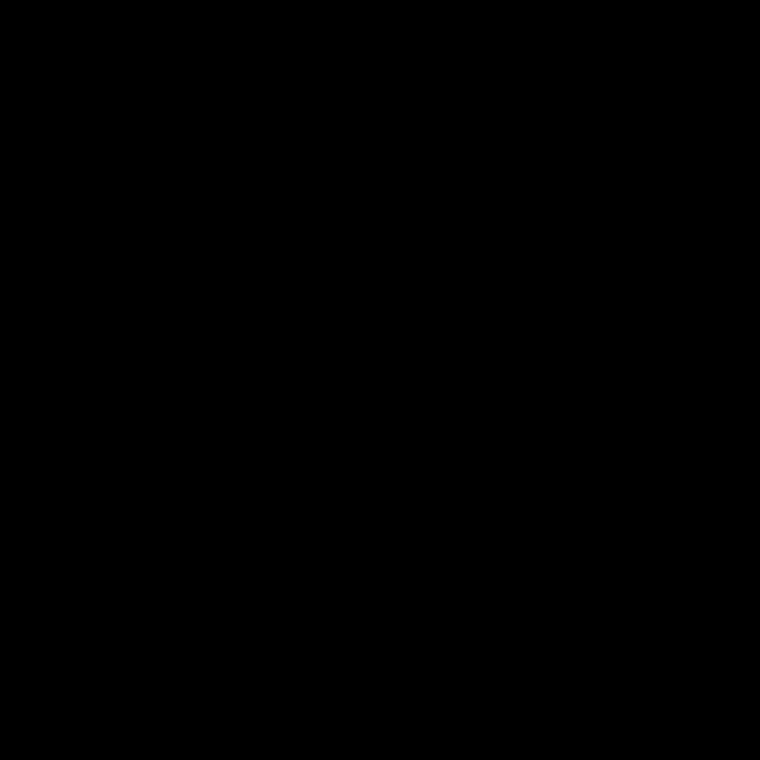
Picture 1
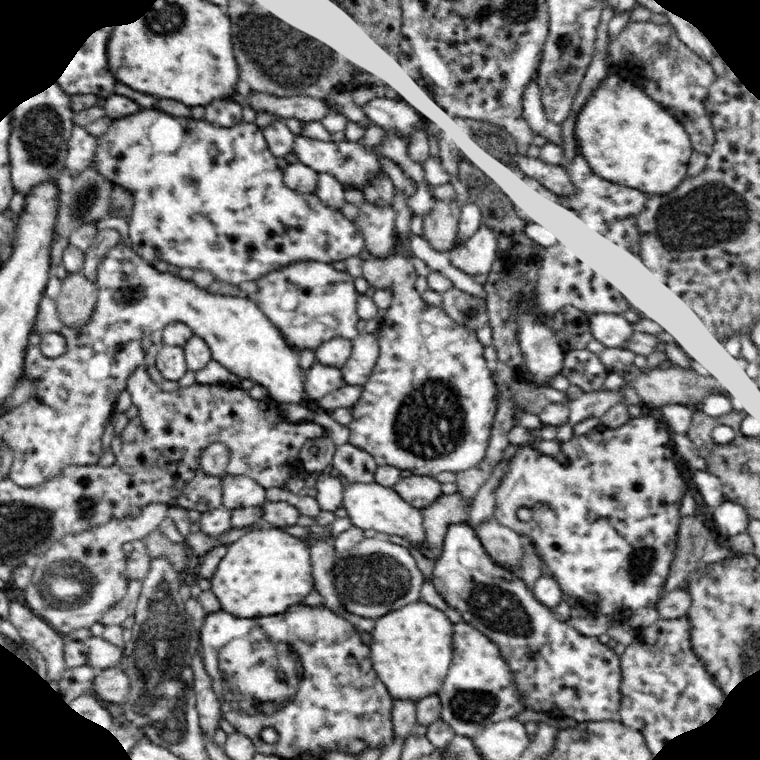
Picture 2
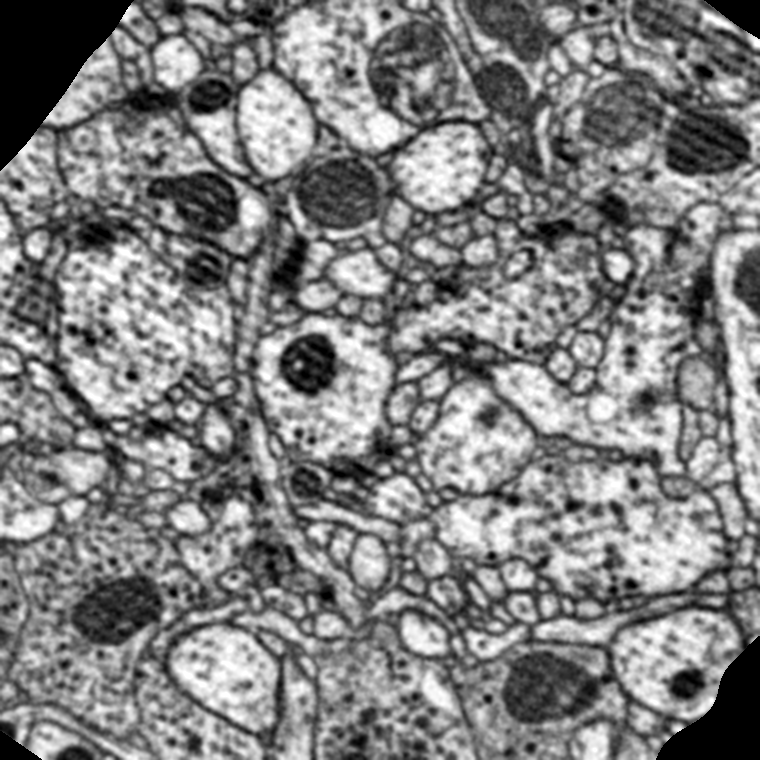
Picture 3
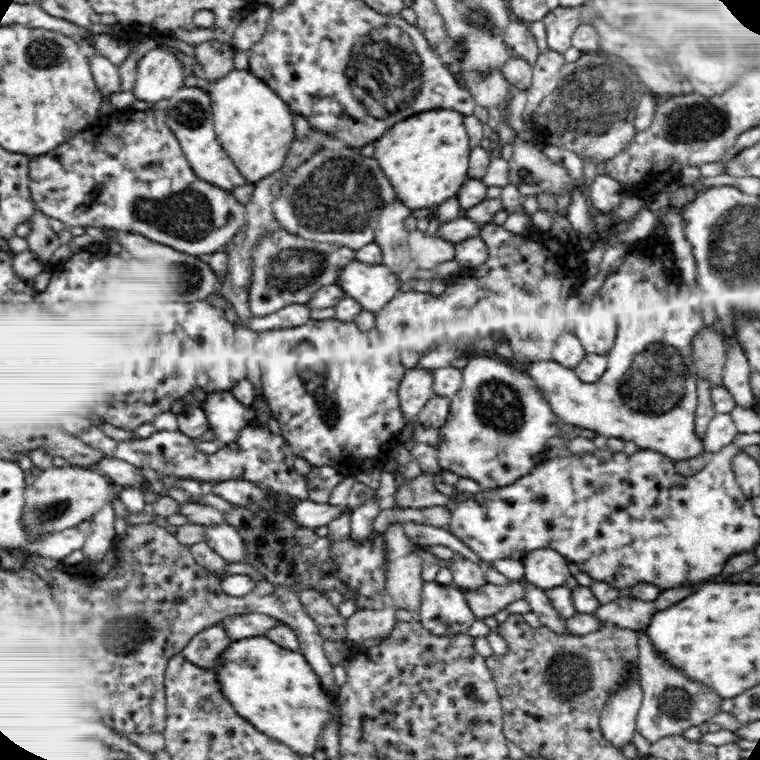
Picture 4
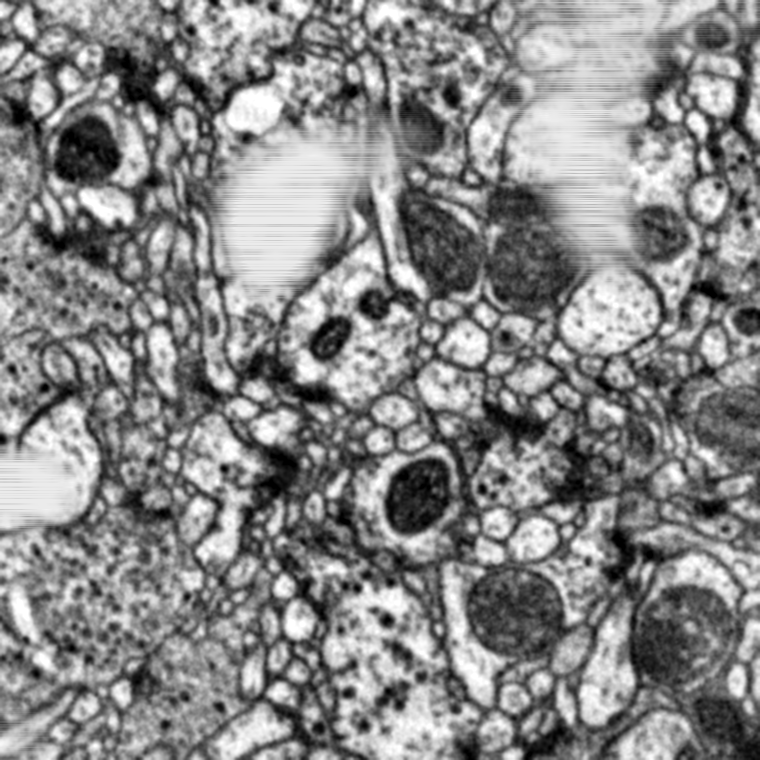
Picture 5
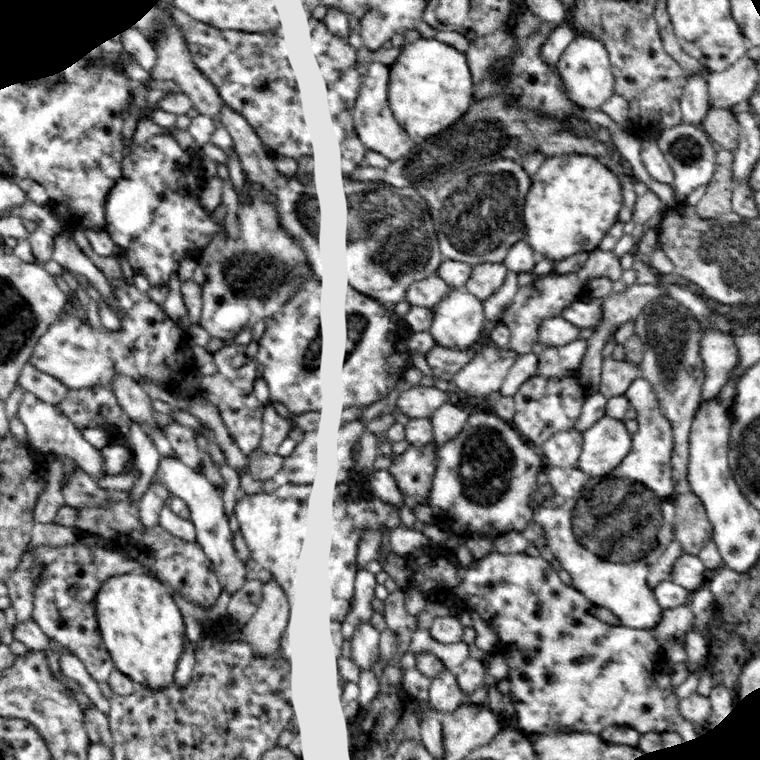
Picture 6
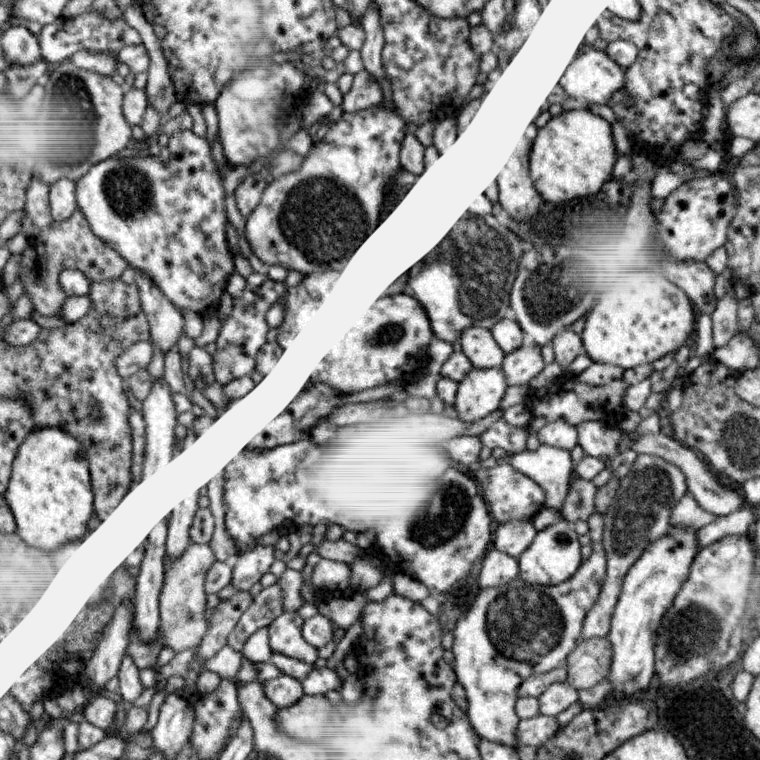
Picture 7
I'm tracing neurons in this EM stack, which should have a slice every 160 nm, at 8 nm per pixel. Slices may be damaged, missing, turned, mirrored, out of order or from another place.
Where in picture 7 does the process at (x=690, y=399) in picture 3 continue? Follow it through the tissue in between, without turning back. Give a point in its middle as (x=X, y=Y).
(x=589, y=662)

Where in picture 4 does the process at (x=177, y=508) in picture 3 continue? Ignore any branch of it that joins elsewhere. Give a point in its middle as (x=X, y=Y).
(x=226, y=541)

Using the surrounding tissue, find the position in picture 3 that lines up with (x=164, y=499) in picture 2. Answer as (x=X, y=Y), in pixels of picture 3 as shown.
(x=550, y=219)

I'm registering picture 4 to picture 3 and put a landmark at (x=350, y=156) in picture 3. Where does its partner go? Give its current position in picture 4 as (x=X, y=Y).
(x=328, y=159)

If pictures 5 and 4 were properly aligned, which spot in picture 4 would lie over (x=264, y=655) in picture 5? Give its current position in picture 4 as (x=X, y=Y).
(x=564, y=620)

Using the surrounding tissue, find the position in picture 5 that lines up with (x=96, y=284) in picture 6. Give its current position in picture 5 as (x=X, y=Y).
(x=184, y=163)

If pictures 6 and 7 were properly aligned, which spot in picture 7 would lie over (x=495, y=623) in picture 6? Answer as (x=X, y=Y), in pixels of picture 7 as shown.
(x=359, y=648)

